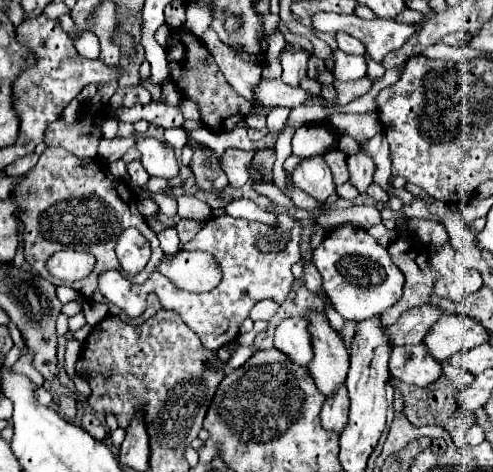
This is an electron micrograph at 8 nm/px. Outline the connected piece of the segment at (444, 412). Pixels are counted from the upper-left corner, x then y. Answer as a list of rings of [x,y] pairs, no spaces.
[[[441,362],[443,364],[443,374],[429,386],[411,386],[411,384],[405,384],[397,378],[391,380],[391,386],[395,390],[401,392],[403,400],[405,400],[405,406],[403,406],[403,414],[409,418],[409,422],[413,426],[425,426],[425,424],[435,424],[435,426],[441,426],[445,428],[455,444],[463,444],[463,436],[467,432],[467,428],[471,428],[475,424],[475,416],[473,412],[467,412],[467,410],[461,410],[459,404],[457,404],[457,392],[463,390],[467,384],[473,382],[473,374],[463,370],[463,368],[457,368],[457,366],[451,366],[449,362]]]

